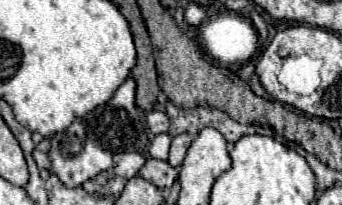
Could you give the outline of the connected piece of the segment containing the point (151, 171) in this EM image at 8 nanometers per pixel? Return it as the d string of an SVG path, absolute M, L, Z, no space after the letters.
M147 157L145 165L139 169L139 175L143 179L147 179L149 183L157 185L159 189L167 189L177 181L179 171L175 167L171 167L167 161L159 161L153 157Z

